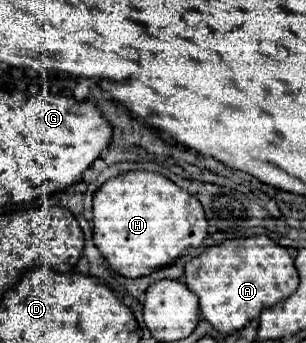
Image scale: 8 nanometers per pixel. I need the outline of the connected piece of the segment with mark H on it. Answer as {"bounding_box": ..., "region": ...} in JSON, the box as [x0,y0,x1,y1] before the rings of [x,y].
{"bounding_box":[92,172,208,278],"region":[[[128,172],[120,174],[94,194],[94,218],[92,218],[92,232],[94,244],[108,260],[108,264],[126,278],[140,278],[152,274],[156,268],[172,266],[180,256],[184,256],[186,248],[202,246],[202,240],[208,236],[208,222],[202,210],[202,204],[190,192],[182,190],[174,182],[170,182],[162,174],[152,172]]]}

